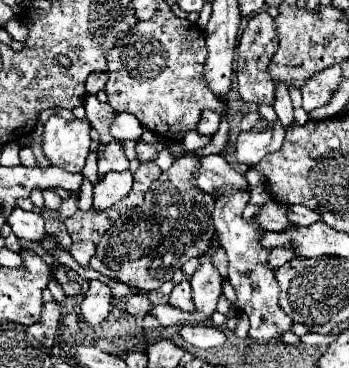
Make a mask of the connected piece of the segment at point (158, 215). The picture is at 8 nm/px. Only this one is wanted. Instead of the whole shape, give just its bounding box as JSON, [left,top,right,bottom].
[97,153,215,291]

